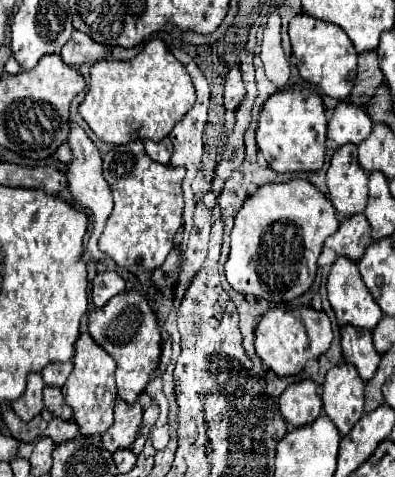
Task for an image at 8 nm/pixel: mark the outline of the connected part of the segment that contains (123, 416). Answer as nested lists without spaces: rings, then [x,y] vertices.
[[[118,399],[116,407],[114,407],[114,423],[102,435],[104,447],[108,451],[116,451],[118,447],[130,447],[142,425],[142,413],[144,413],[144,409],[140,403],[128,405],[122,399]]]

